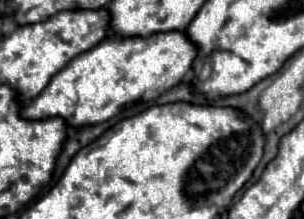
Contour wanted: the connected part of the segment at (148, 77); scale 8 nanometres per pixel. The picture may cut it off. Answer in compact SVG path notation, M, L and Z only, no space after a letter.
M166 31L148 37L112 35L94 49L74 57L60 73L56 73L48 87L22 109L22 117L62 117L70 127L104 123L118 115L122 107L152 101L166 89L178 85L192 69L194 59L196 45L188 41L184 31Z

